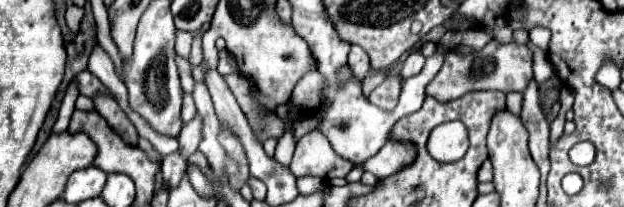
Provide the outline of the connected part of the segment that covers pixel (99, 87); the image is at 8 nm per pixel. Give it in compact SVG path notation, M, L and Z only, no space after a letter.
M83 70L83 72L77 72L75 74L75 80L77 80L77 88L79 88L79 94L85 94L85 96L93 96L95 92L107 92L103 88L103 84L89 72L89 70Z

